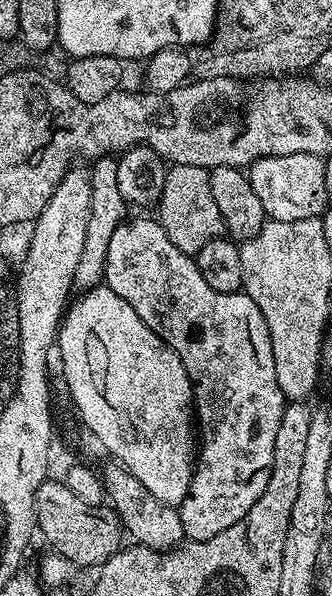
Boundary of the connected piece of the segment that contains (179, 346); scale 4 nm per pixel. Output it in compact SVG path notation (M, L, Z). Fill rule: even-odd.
M153 216L150 217L138 217L135 221L127 219L116 227L116 232L112 234L112 239L108 243L104 283L109 289L116 291L116 295L120 295L120 299L128 302L132 311L136 311L136 315L140 315L140 319L144 319L144 323L148 323L148 327L152 327L152 331L156 331L156 335L160 335L160 339L169 343L172 351L176 351L180 355L180 359L184 363L184 371L188 371L190 386L194 389L194 407L196 425L200 430L200 448L196 453L194 477L190 480L190 490L188 495L184 495L182 504L177 506L177 510L185 536L192 541L203 541L212 539L212 535L220 535L220 531L228 531L228 527L232 527L232 523L244 519L244 515L248 515L252 503L256 503L256 499L260 499L260 495L264 495L264 487L268 487L268 475L272 475L272 459L276 451L276 431L280 431L280 419L284 415L288 402L286 396L280 391L280 383L276 383L276 359L272 359L272 339L268 335L268 323L264 323L264 315L260 311L260 307L256 307L256 303L252 303L252 299L244 291L237 293L212 291L212 287L208 287L208 283L204 283L204 275L200 275L197 260L191 254L180 251L180 247L176 247L176 243L172 243L172 239L168 239L161 221Z

